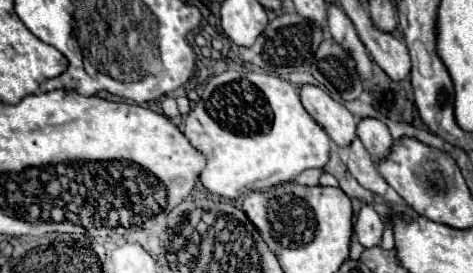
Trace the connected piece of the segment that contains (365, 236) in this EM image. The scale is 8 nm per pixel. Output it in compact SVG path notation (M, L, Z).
M364 204L364 208L360 210L360 216L358 216L358 222L354 226L356 240L364 248L372 248L372 246L380 244L382 232L384 232L384 220L370 204Z

